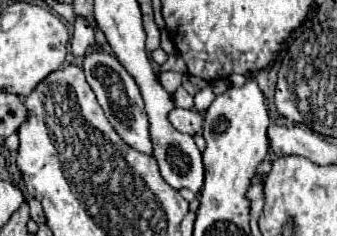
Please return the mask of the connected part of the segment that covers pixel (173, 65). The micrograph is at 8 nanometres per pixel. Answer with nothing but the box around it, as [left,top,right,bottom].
[160,53,186,73]

